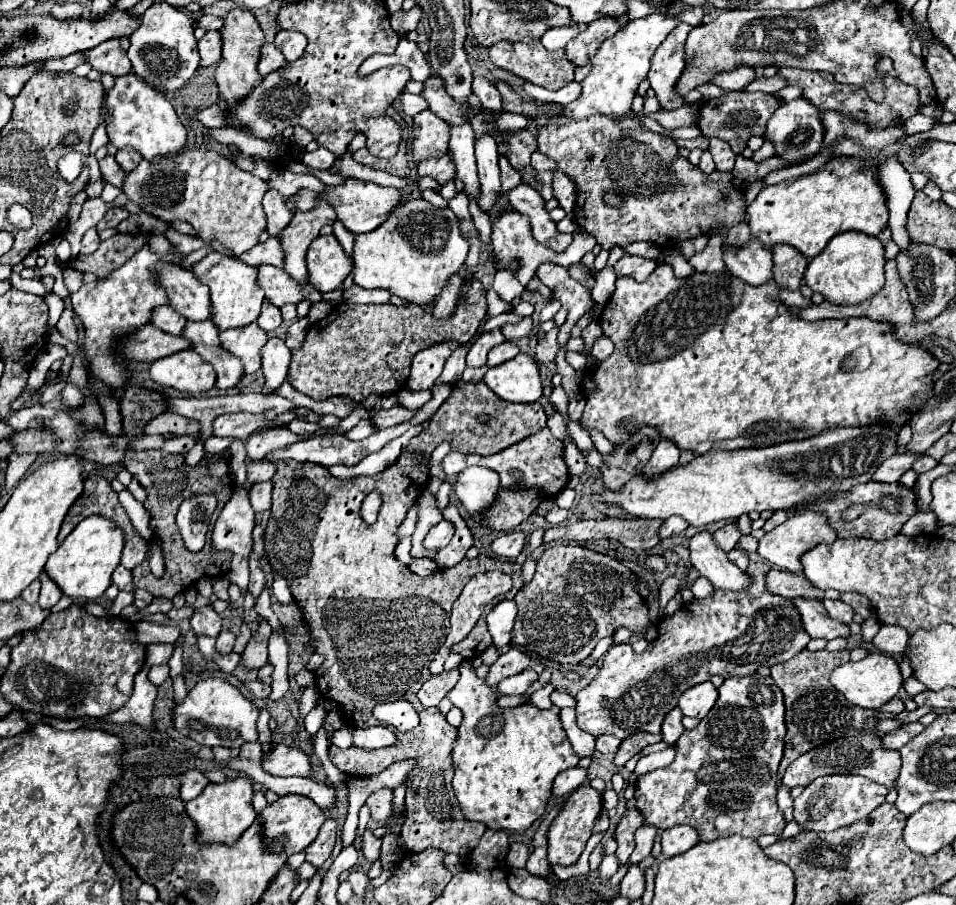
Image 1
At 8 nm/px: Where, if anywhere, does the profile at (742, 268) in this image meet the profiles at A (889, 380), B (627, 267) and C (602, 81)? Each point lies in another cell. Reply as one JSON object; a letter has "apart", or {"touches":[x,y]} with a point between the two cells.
{"A":{"touches":[746,282]},"B":"apart","C":"apart"}

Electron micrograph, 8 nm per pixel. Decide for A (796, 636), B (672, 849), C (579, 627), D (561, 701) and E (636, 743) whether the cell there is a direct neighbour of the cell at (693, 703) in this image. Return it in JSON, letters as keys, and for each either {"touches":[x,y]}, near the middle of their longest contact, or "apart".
{"A":{"touches":[688,688]},"B":"apart","C":"apart","D":"apart","E":"apart"}

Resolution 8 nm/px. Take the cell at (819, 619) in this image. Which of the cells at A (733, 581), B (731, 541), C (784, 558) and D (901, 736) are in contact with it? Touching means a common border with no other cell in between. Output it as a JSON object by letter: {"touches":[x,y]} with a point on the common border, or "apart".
{"A":"apart","B":"apart","C":"apart","D":"apart"}

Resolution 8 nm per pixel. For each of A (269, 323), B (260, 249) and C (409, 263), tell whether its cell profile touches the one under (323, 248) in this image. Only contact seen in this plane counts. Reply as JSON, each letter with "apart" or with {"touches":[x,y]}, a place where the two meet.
{"A":"apart","B":"apart","C":{"touches":[352,264]}}

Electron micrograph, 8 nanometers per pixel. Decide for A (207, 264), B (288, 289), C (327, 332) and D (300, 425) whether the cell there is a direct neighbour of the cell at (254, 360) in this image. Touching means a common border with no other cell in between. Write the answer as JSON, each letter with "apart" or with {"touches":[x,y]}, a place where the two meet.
{"A":{"touches":[237,327]},"B":"apart","C":"apart","D":"apart"}

